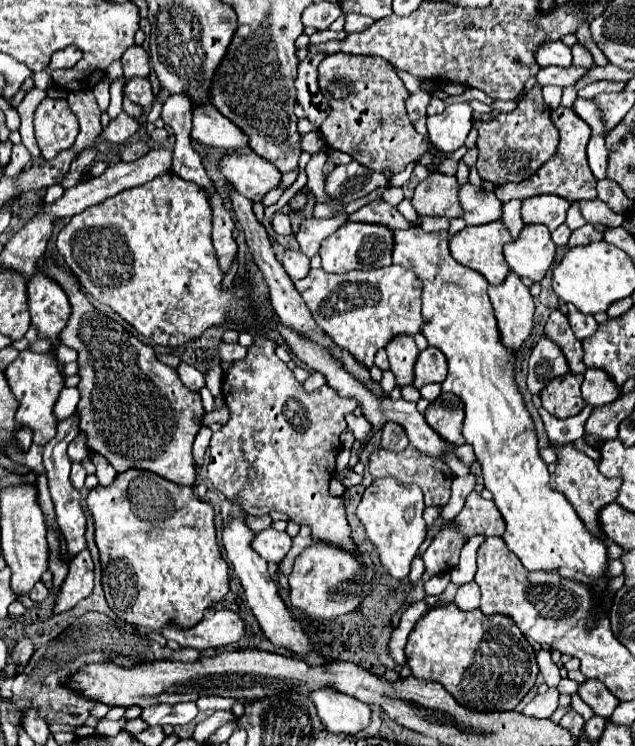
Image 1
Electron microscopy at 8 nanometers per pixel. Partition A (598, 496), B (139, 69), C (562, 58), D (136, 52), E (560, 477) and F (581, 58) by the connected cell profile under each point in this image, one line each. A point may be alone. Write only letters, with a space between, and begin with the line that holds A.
A E
B D
C
F

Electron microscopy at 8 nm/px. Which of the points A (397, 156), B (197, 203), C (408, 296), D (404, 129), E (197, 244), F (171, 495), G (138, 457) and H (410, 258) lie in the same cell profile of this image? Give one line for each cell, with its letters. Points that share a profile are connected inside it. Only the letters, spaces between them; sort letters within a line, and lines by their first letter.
A D
B E
C
F
G
H

